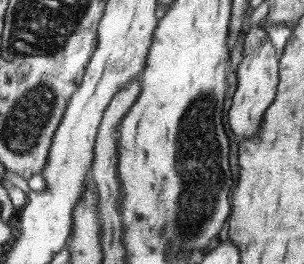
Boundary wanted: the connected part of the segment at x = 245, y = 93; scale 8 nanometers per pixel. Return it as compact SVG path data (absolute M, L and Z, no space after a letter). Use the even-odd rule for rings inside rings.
M263 19L262 25L253 25L249 29L244 45L244 54L238 64L236 75L238 77L238 86L233 95L233 103L229 110L229 125L232 133L239 136L255 137L259 135L263 114L268 106L275 99L279 83L279 55L276 53L274 45L268 36L263 25L266 25L268 19Z

